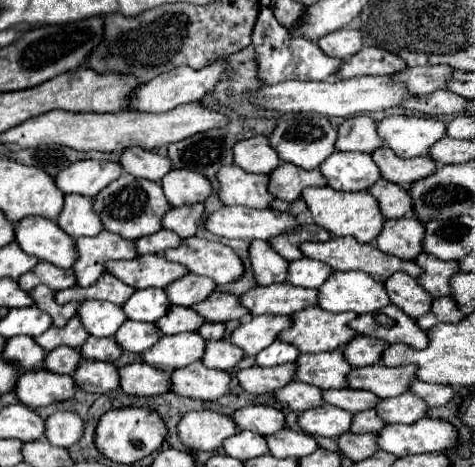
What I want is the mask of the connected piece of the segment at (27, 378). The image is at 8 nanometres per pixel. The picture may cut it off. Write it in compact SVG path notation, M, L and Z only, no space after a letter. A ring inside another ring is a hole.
M34 369L18 377L14 393L26 407L38 409L70 399L74 395L74 381L70 375L56 375L46 369Z

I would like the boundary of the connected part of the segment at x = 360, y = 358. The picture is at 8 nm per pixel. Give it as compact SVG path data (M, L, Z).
M358 335L342 349L342 355L352 367L364 367L364 365L378 363L384 349L386 349L384 341Z

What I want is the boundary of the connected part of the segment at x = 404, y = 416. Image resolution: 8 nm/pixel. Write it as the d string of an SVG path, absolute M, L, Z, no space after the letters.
M406 391L392 399L380 399L374 409L386 423L414 423L424 417L428 407L420 397Z

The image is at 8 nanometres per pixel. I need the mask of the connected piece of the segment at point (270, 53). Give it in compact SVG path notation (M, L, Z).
M260 7L260 15L254 27L254 45L256 45L256 57L258 57L258 77L266 81L266 85L282 83L286 79L334 81L338 69L342 67L342 59L328 57L326 53L322 53L318 43L302 35L292 35L288 29L278 25L278 21L272 15L272 9L268 7Z

